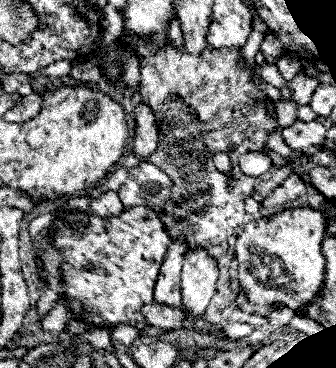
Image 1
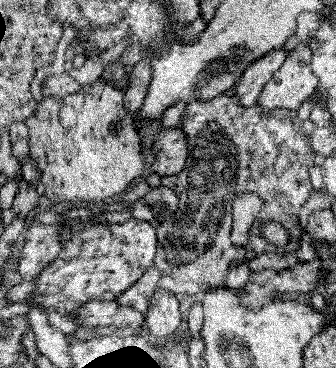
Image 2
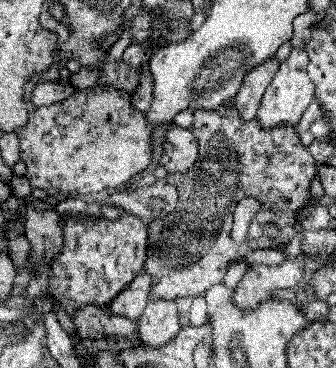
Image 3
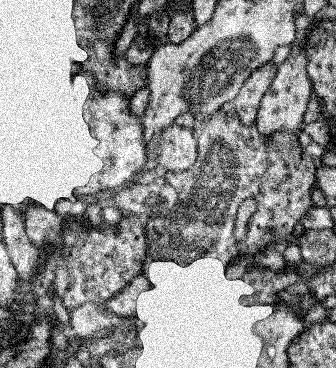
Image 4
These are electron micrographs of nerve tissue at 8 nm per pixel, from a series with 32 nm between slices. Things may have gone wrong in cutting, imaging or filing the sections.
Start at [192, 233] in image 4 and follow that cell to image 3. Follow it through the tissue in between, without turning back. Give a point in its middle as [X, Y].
[189, 251]

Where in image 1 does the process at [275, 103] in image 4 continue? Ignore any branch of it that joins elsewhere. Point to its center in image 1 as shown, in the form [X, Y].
[231, 22]

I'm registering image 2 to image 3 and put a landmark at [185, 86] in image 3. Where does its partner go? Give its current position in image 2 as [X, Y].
[181, 85]

